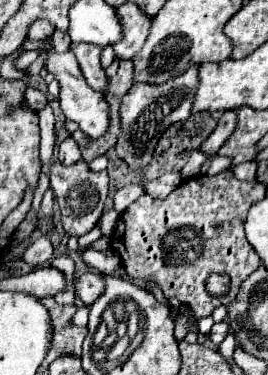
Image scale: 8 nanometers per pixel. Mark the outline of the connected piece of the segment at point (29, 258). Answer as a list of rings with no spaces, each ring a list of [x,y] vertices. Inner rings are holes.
[[[37,238],[35,242],[31,242],[25,252],[21,254],[21,260],[33,268],[39,268],[39,266],[45,266],[49,260],[53,258],[53,246],[51,246],[51,240],[47,238]]]

